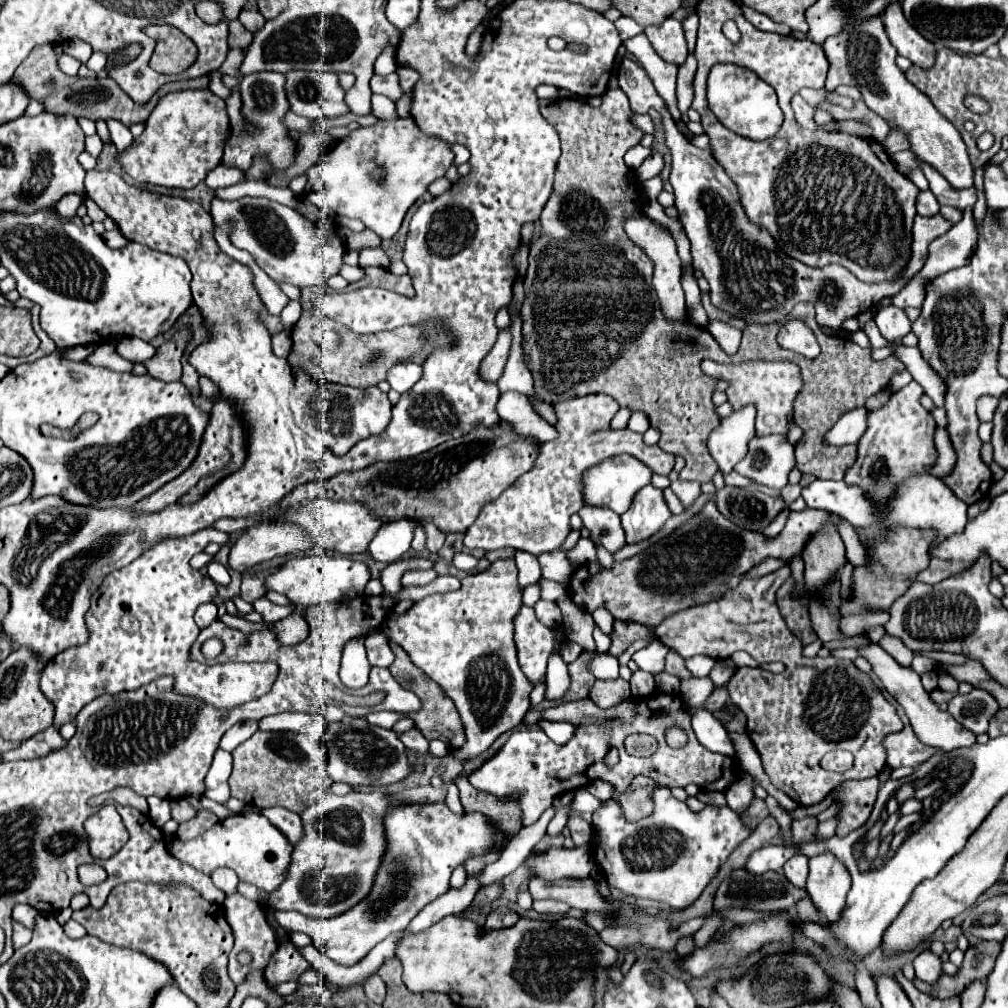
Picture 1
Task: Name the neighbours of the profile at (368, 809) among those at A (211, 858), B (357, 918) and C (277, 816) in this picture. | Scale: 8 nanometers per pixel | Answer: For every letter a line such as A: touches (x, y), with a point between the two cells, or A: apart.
A: touches (285, 872)
B: touches (380, 859)
C: touches (301, 830)

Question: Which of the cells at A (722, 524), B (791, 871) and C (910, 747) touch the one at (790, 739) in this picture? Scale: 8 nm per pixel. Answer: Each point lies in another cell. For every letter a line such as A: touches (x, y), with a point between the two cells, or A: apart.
A: touches (688, 607)
B: apart
C: touches (884, 745)

